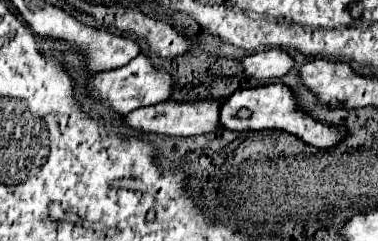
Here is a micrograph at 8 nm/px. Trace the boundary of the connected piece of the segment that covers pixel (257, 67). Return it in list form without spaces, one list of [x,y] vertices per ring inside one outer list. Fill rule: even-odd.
[[[269,49],[269,51],[247,55],[239,63],[245,75],[253,79],[261,79],[261,81],[283,77],[293,67],[293,59],[285,51],[279,51],[279,49]]]

